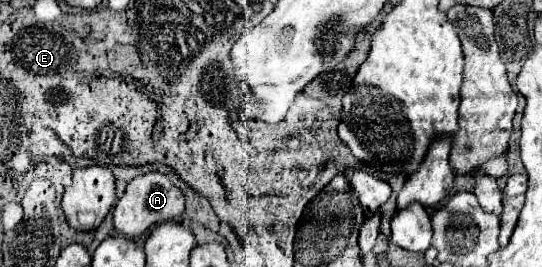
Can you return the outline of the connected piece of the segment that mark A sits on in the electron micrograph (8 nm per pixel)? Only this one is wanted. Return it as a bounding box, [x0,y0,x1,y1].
[113,171,185,239]

